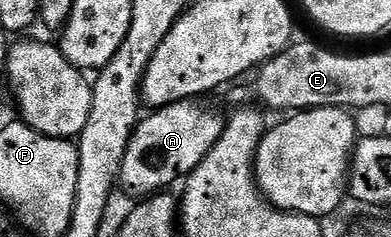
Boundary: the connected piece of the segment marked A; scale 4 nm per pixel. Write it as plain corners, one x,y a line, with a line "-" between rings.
190,99
188,101
177,101
173,105
165,105
161,109
153,109
148,115
142,116
137,123
137,130
133,132
131,143
127,147
127,155
123,159
123,167
121,168
121,176
119,178
122,186
126,185
133,193
141,193
137,195
152,195
158,191
168,190
169,185
180,182
189,176
191,171
195,171
195,167
199,167
199,163
203,163
203,159
211,151
211,147
215,147
215,143
219,143
219,135
223,135
225,130
226,118
220,117
213,109
201,105
200,100

